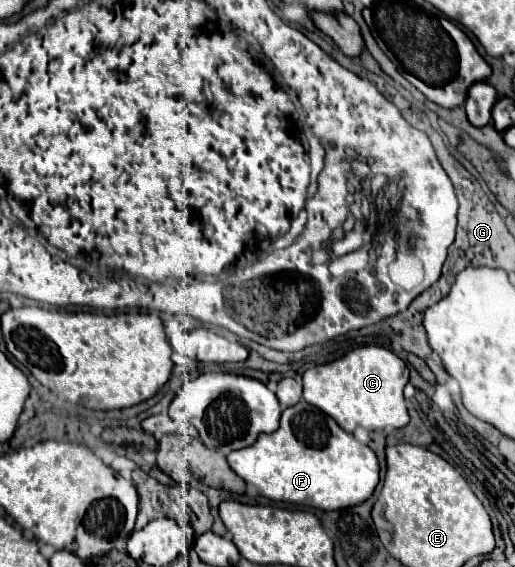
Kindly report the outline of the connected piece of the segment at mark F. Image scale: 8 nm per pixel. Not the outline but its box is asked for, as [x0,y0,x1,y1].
[228,400,380,510]

